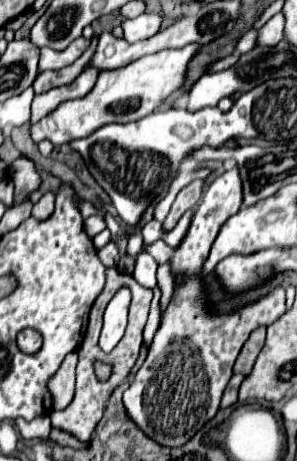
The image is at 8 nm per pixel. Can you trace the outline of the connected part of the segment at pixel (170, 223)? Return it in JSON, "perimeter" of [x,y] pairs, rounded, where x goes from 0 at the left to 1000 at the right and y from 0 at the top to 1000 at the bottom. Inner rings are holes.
{"perimeter":[[[653,390],[653,395],[640,395],[626,408],[613,408],[606,421],[593,425],[593,438],[579,443],[579,456],[572,456],[572,464],[559,469],[545,495],[552,495],[559,503],[579,499],[579,495],[593,490],[593,482],[606,477],[606,469],[613,469],[626,456],[667,447],[667,438],[680,434],[680,421],[687,421],[687,395],[680,395],[680,390]]]}

